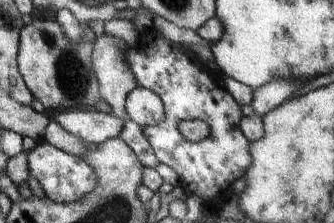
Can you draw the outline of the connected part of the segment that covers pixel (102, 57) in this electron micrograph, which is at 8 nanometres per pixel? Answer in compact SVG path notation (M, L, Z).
M102 34L95 38L92 50L92 66L100 86L100 98L110 106L110 115L126 123L129 120L125 103L130 92L138 88L138 82L126 62L128 44L118 36Z

